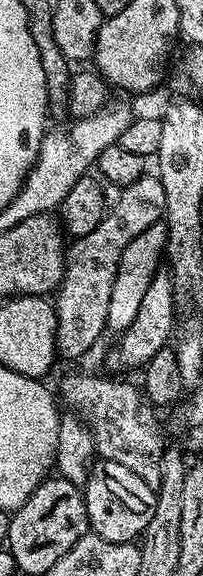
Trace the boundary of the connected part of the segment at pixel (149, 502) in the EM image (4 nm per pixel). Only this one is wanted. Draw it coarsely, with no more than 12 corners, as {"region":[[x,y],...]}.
{"region":[[94,462],[83,494],[92,534],[144,536],[157,492],[127,465]]}

